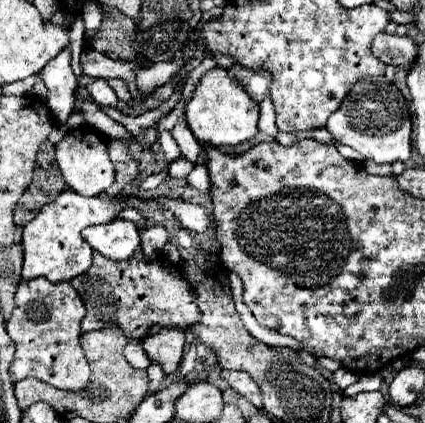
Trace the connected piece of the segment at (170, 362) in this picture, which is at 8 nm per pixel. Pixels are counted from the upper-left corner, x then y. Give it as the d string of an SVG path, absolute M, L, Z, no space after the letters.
M165 328L157 334L145 338L143 348L147 350L151 362L159 362L165 370L165 374L171 374L179 368L179 362L183 358L183 346L185 346L185 332L179 328Z

